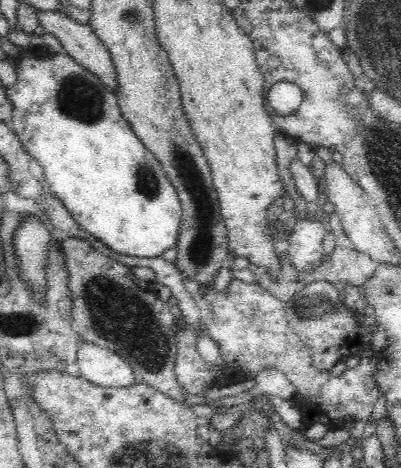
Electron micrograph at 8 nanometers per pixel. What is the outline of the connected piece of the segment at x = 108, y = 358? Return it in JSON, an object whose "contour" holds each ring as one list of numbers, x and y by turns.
{"contour":[[94,343,80,344,79,375,100,387,128,387,135,383,131,365,120,354]]}

